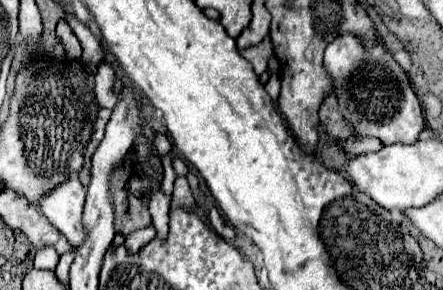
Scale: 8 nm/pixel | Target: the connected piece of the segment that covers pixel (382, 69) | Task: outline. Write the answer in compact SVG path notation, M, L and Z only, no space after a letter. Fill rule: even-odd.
M354 35L336 37L326 47L324 67L334 77L340 113L362 137L378 137L384 145L414 143L418 139L424 129L422 105L412 91L408 75L380 43L366 51Z

